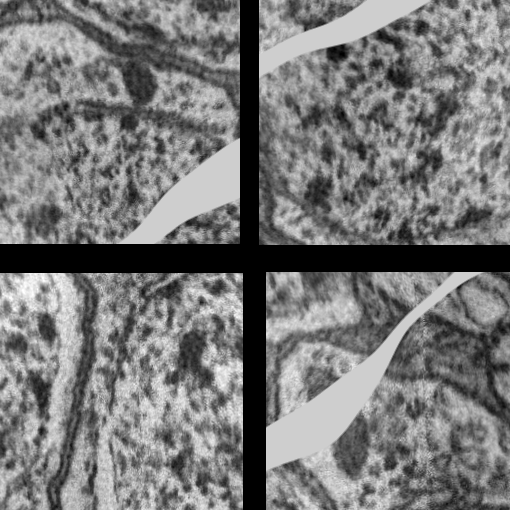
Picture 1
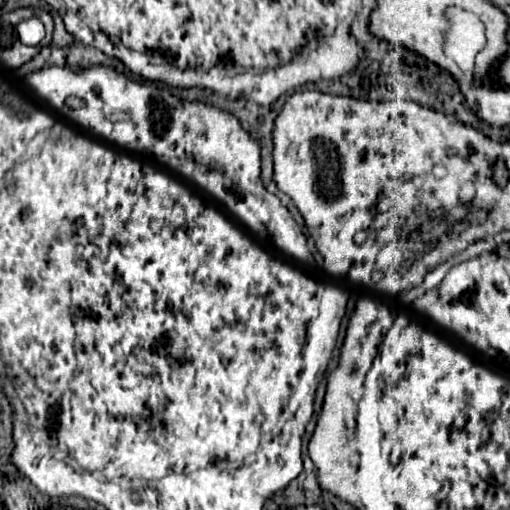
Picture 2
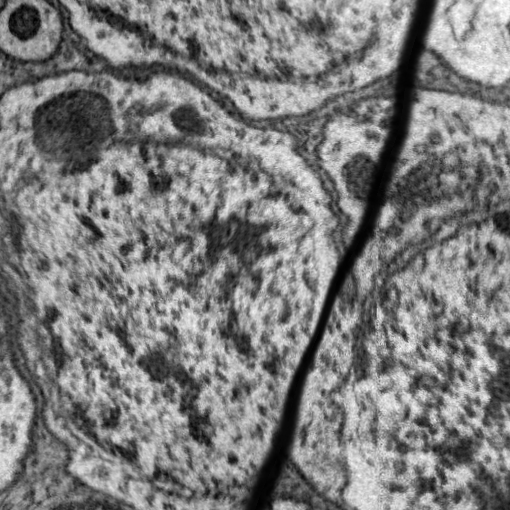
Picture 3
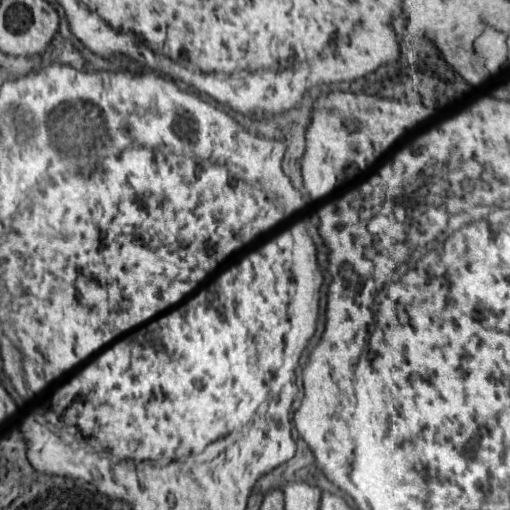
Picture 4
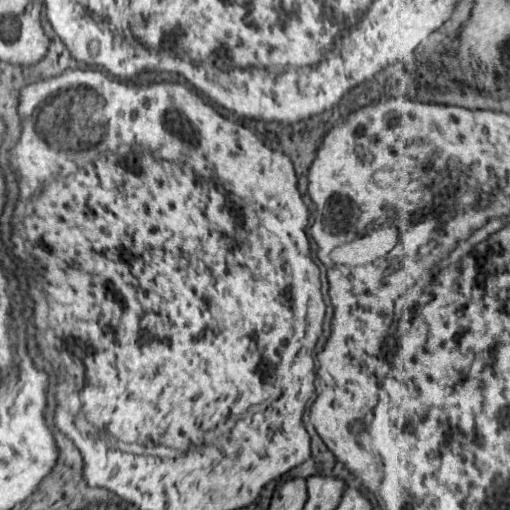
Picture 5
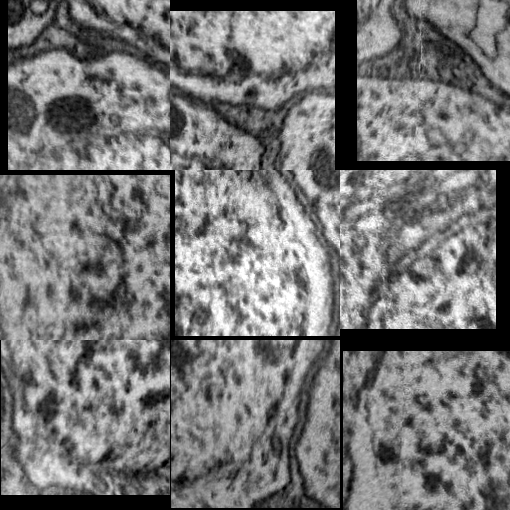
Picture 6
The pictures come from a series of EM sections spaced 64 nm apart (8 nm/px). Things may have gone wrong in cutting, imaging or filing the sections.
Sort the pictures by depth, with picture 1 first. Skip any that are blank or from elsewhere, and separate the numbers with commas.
1, 2, 6, 4, 3, 5

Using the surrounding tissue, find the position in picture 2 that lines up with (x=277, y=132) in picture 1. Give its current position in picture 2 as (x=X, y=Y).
(x=14, y=366)

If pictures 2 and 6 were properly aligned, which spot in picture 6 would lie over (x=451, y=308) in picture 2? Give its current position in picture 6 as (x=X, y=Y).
(x=449, y=277)

